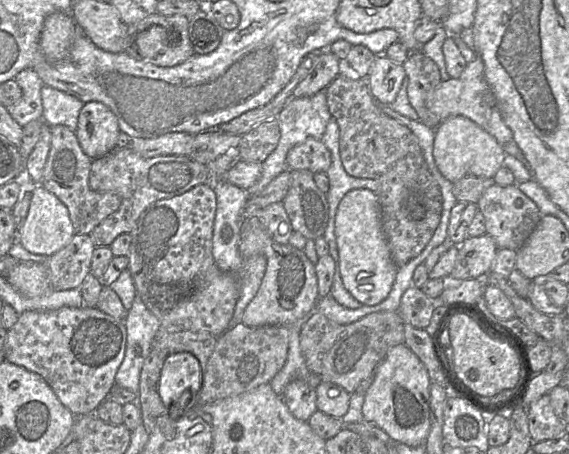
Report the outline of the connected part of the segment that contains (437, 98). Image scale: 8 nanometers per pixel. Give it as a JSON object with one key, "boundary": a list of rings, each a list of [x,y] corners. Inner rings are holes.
{"boundary":[[[479,56],[466,65],[458,78],[441,81],[434,89],[429,91],[425,104],[431,112],[439,117],[441,122],[449,117],[460,115],[479,125],[493,136],[501,146],[513,140],[513,133],[504,123],[495,97],[485,80],[484,63]]]}

